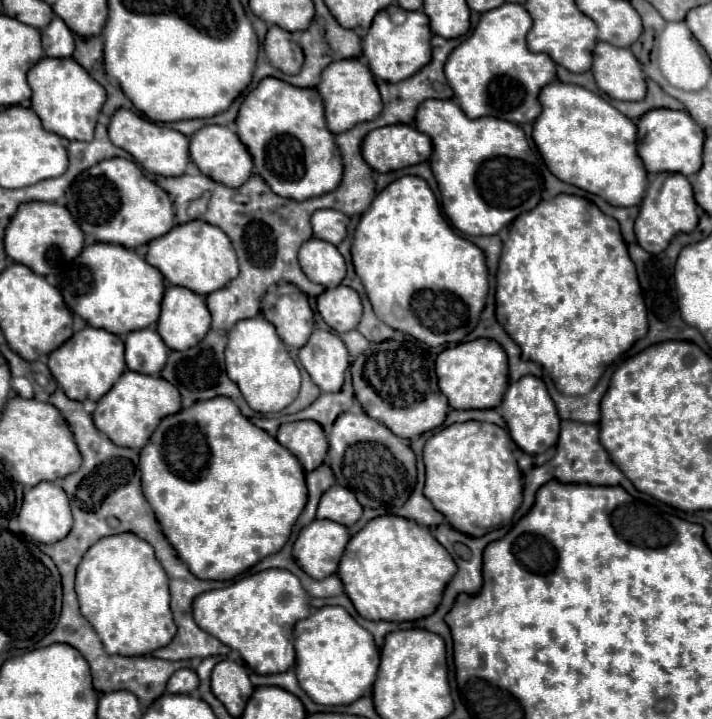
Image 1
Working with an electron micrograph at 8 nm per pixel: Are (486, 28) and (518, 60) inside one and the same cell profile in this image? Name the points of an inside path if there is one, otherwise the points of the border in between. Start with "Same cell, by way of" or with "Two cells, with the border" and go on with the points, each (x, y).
Same cell, by way of (505, 57)

